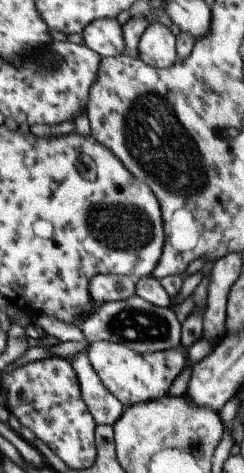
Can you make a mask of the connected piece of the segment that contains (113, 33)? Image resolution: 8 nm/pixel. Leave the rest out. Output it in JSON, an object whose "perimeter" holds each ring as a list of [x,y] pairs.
{"perimeter":[[[99,18],[88,24],[82,34],[85,45],[102,57],[119,55],[125,50],[122,25],[115,18]]]}

